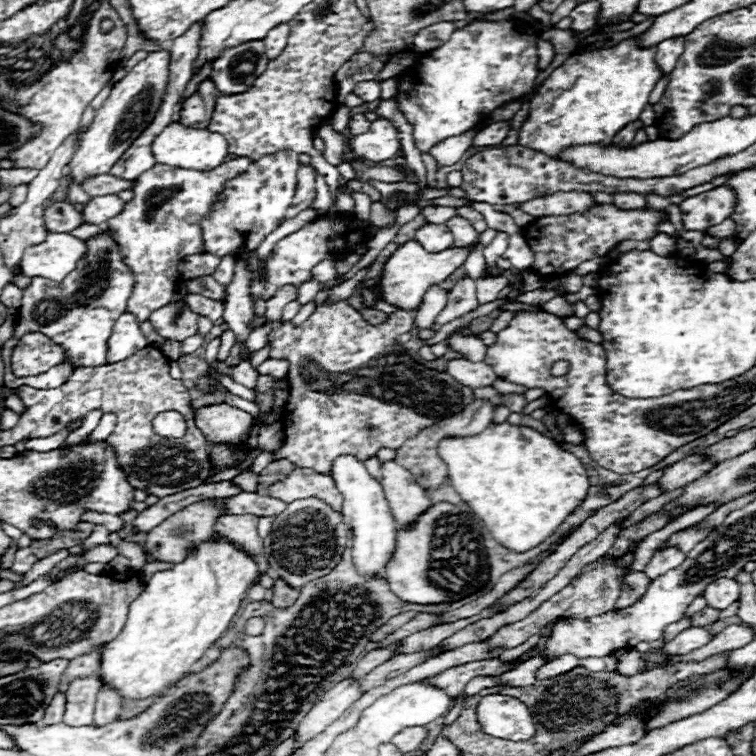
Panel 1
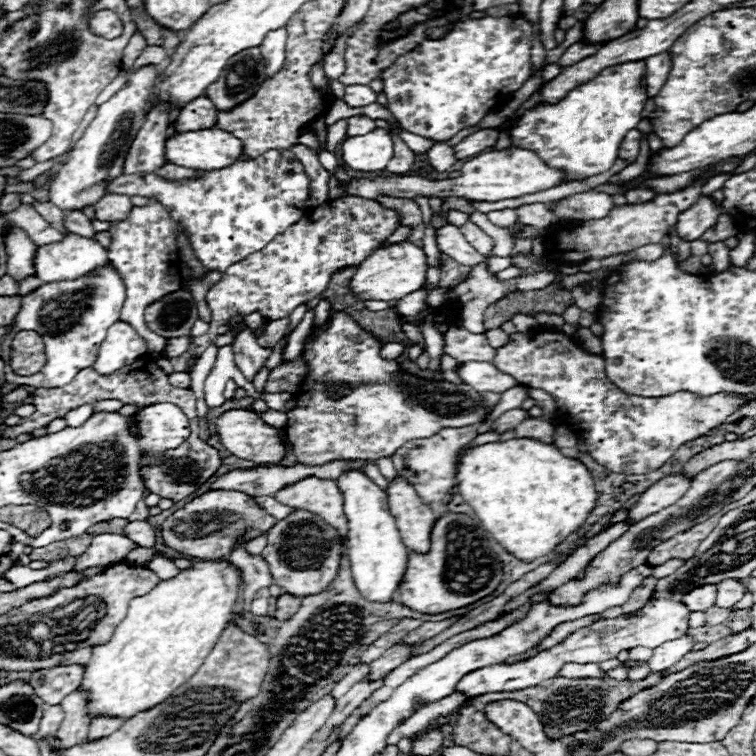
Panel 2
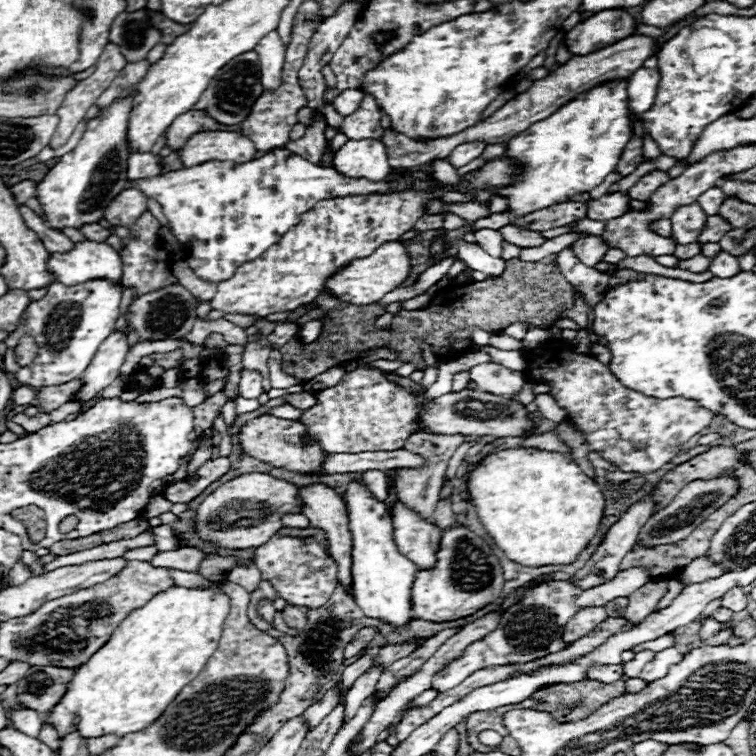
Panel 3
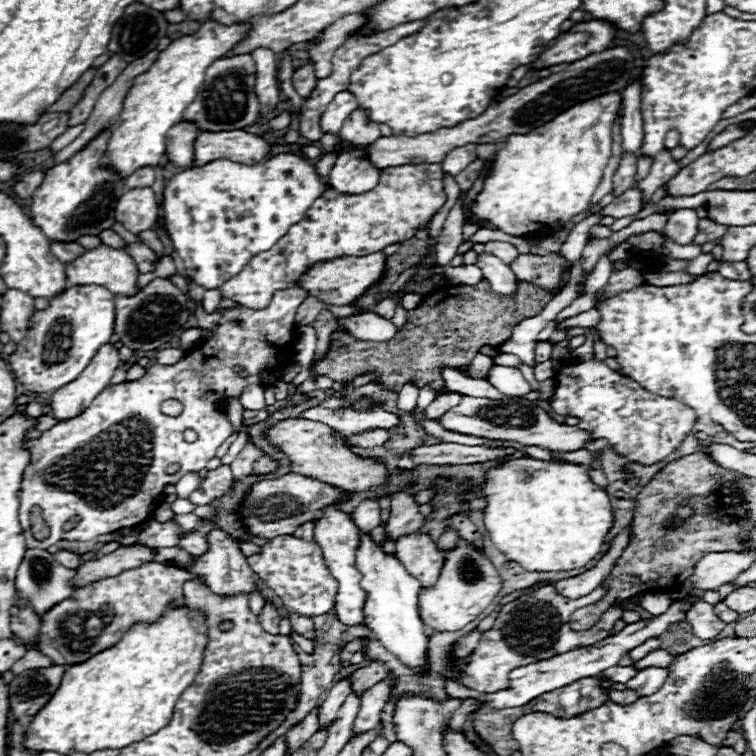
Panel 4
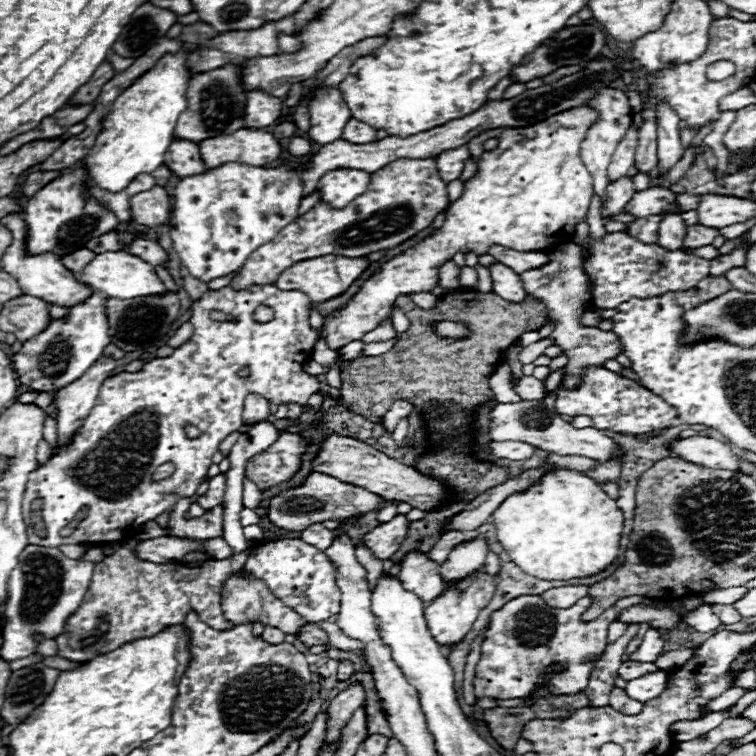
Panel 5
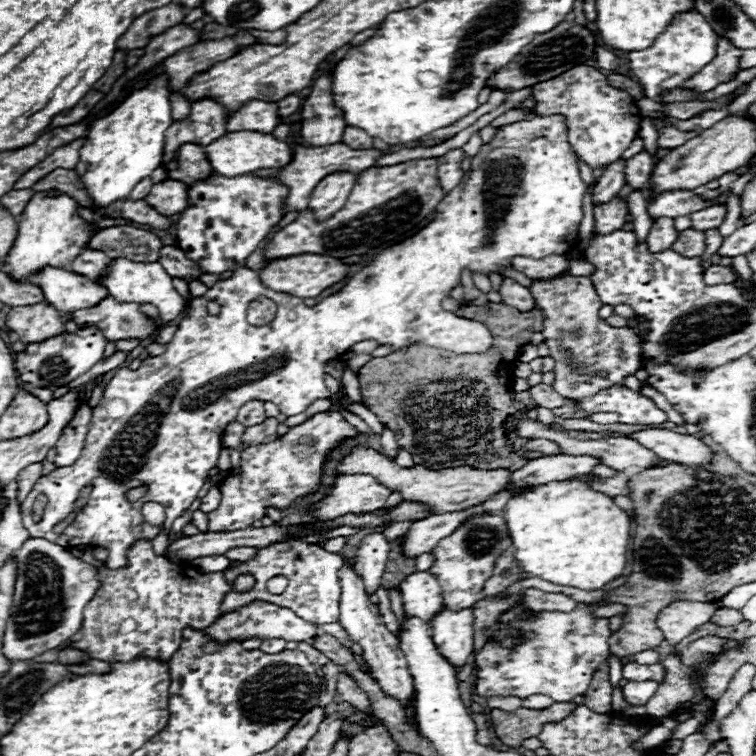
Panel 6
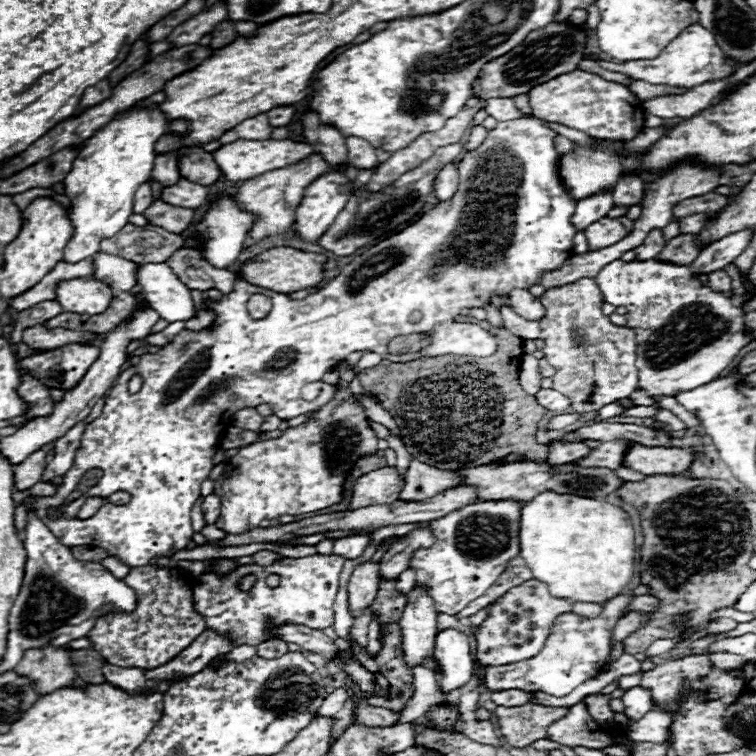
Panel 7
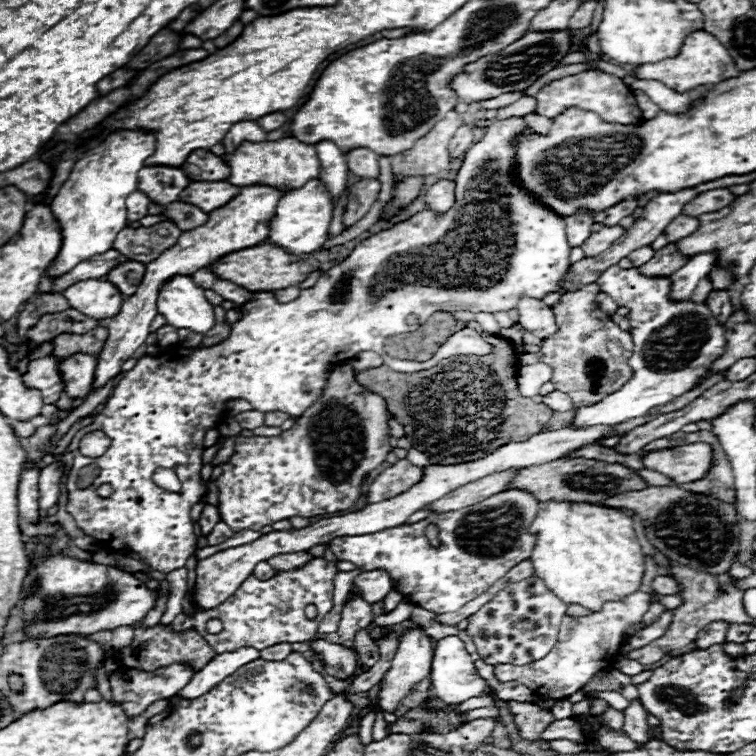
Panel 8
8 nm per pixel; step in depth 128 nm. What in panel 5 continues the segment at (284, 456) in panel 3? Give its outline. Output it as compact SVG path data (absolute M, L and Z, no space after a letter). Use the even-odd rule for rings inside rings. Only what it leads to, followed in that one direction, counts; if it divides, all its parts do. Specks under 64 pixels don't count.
M330 434L328 438L322 440L320 450L312 460L312 470L334 476L342 482L358 484L360 488L366 488L386 500L408 502L412 508L420 508L424 512L434 510L446 496L446 488L442 486L442 482L420 474L416 468L398 464L394 458L382 454L380 450L376 450L360 440L340 436L340 434Z

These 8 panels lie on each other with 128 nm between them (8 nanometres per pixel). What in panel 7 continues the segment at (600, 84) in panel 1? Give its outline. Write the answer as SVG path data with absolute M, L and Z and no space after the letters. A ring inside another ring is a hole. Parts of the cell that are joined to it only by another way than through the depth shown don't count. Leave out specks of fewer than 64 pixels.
M516 118L516 120L508 120L508 122L498 122L498 126L494 130L488 132L486 140L482 142L480 148L468 152L462 156L462 160L458 162L458 176L460 176L460 184L458 184L458 190L456 194L448 200L448 202L440 202L436 204L436 208L432 208L430 212L426 212L418 222L410 224L408 228L404 228L400 234L394 234L382 242L378 242L376 246L368 248L364 254L360 256L354 256L354 260L340 272L340 276L332 278L328 284L324 284L318 292L310 294L308 298L304 300L292 300L288 298L286 294L278 294L278 292L272 292L272 290L264 290L264 288L258 288L258 286L252 286L250 282L242 280L240 276L234 278L234 290L230 294L224 294L222 300L214 302L214 300L208 300L208 310L212 310L216 314L214 318L214 330L206 328L206 330L200 330L200 332L192 332L192 330L182 330L180 334L176 334L176 338L162 346L160 352L156 354L144 354L140 356L140 364L138 366L130 366L126 368L124 372L118 374L118 380L114 382L114 386L110 388L110 394L106 394L106 402L104 402L104 410L102 414L90 422L86 426L86 432L82 434L82 446L80 450L76 452L76 458L74 458L74 466L70 468L70 472L66 472L66 476L62 476L62 484L56 486L56 494L54 496L36 496L36 504L34 504L34 512L36 516L50 528L50 532L64 544L64 546L98 546L98 548L104 548L108 556L112 558L118 558L122 564L134 568L134 566L144 566L150 562L150 558L154 556L164 556L172 546L176 546L176 550L184 550L188 546L188 540L192 538L194 530L190 526L190 510L194 506L194 502L198 500L200 496L200 484L202 480L210 474L210 470L214 468L214 454L216 454L216 446L218 446L218 424L228 424L228 418L232 418L232 414L236 410L242 410L246 406L258 406L258 404L270 404L274 408L274 414L280 416L282 420L290 420L290 418L296 418L300 414L306 414L310 410L316 410L324 404L328 404L332 398L334 398L334 392L336 392L336 386L330 386L330 384L324 384L322 382L322 376L326 372L330 372L330 368L334 368L338 362L342 362L350 352L356 352L356 350L368 350L368 352L378 352L384 360L398 360L398 362L408 362L408 360L416 360L418 356L442 356L442 354L456 354L456 356L490 356L496 352L496 340L494 336L476 326L476 324L456 324L454 318L456 318L456 310L464 308L468 304L468 298L466 296L454 296L454 294L470 294L470 304L474 304L474 308L480 308L484 306L486 302L490 302L490 294L498 294L498 296L508 296L508 292L512 288L530 288L532 284L540 282L540 272L542 270L552 270L552 268L558 268L566 258L570 258L572 254L572 238L576 234L576 228L574 224L570 224L570 216L574 214L574 208L576 208L576 200L570 196L570 192L564 188L562 180L560 180L560 170L558 170L558 164L560 164L560 154L556 152L554 148L554 138L558 134L554 130L550 130L542 120L538 118ZM458 246L464 246L464 252L458 250ZM252 294L266 294L272 298L272 312L262 318L262 320L254 320L250 318L248 310L246 310L246 302ZM462 298L462 300L460 300ZM454 300L460 300L460 304L456 304ZM410 332L430 332L430 344L426 348L422 348L418 354L406 354L406 356L394 356L388 352L388 342L394 338L394 336L400 336L400 334L410 334ZM440 346L440 348L438 348ZM134 374L140 374L142 376L142 390L138 394L130 394L128 392L128 380L134 376ZM312 382L322 382L320 386L320 394L318 398L314 398L312 402L306 402L302 398L302 388L306 384L312 384ZM92 468L100 468L102 470L102 478L98 480L96 486L92 486L88 490L86 496L74 500L62 518L58 520L50 520L46 516L46 510L52 508L52 506L60 506L66 496L76 488L76 484L80 482L80 478L92 470ZM118 490L124 490L124 492L130 492L132 498L128 504L124 506L116 506L116 504L110 504L110 502L104 502L102 508L82 520L78 518L78 512L82 508L82 504L86 502L86 498L90 496L100 496L100 498L108 498L110 494L118 492Z

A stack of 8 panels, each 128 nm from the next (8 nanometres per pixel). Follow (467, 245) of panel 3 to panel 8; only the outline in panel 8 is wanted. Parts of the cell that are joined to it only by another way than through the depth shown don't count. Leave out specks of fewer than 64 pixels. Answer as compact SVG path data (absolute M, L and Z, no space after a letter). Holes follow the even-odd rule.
M524 296L518 300L516 310L520 314L520 324L542 340L558 330L552 310L542 300L534 300L534 298Z

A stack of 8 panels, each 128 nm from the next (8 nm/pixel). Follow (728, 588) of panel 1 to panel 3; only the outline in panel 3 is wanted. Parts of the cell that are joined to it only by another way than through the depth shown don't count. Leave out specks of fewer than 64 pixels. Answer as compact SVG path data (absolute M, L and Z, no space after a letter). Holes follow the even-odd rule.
M730 588L730 592L726 592L726 596L722 596L722 606L732 612L746 608L746 602L748 602L748 596L742 592L742 588Z

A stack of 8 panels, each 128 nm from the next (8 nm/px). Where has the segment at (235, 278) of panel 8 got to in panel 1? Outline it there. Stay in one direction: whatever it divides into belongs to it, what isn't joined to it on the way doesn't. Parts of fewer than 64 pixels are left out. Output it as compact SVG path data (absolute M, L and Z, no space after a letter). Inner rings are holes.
M410 240L402 244L386 262L382 282L380 282L380 294L388 304L400 306L400 308L418 308L424 300L424 294L432 286L440 286L456 268L464 264L468 254L474 248L446 248L446 252L426 252L418 242Z

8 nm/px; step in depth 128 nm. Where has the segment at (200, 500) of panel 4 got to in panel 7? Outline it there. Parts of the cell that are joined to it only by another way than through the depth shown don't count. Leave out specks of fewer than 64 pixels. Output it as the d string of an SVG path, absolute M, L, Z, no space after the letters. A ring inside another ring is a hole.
M210 494L204 498L202 502L202 510L204 510L204 520L206 524L214 524L218 514L220 514L220 498L216 494Z

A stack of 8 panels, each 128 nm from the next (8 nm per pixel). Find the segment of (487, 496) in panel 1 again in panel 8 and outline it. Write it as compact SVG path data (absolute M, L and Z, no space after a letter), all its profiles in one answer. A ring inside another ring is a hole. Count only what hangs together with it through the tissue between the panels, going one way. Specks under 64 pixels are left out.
M548 500L548 502L542 502L538 506L538 514L536 518L532 520L530 524L530 534L536 534L536 544L534 544L534 550L530 554L530 560L532 560L532 566L534 566L534 576L538 576L540 580L544 580L544 584L566 604L580 604L592 612L598 612L602 610L602 606L606 602L618 602L618 600L624 600L628 594L636 592L640 588L640 580L644 576L644 554L642 554L642 548L638 544L638 538L634 534L634 528L632 528L632 518L626 516L624 512L616 510L616 508L606 508L606 506L596 506L596 504L586 504L586 502L554 502L554 500Z

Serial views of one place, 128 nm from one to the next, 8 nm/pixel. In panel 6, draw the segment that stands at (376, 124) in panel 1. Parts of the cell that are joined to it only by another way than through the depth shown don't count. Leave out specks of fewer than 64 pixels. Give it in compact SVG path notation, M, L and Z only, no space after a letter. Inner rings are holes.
M334 172L334 176L326 176L326 180L322 180L318 188L314 188L308 208L314 210L316 218L320 220L332 216L346 204L356 178L358 176L354 176L352 172Z

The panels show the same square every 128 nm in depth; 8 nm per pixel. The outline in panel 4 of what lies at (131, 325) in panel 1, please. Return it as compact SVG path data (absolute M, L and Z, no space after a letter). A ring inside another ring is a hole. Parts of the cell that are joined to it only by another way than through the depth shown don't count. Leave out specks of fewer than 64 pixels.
M104 344L96 352L94 360L86 366L82 376L78 376L78 380L58 388L52 394L54 418L58 420L76 418L82 412L80 408L88 408L94 396L98 396L98 392L106 388L118 366L120 366L118 348L112 344Z

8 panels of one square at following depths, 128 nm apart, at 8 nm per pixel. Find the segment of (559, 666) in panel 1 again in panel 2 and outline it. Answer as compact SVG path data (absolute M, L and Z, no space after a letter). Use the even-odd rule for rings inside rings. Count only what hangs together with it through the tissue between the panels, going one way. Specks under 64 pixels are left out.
M564 664L562 672L558 676L566 678L594 678L594 676L604 676L598 668L598 664Z

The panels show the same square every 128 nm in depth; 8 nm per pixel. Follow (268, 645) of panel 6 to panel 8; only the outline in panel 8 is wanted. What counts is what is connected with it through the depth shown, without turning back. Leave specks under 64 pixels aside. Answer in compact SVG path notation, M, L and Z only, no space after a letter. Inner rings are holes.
M276 644L276 646L260 650L260 658L262 658L262 660L280 661L282 658L286 658L290 652L292 652L292 646L290 646L290 644Z

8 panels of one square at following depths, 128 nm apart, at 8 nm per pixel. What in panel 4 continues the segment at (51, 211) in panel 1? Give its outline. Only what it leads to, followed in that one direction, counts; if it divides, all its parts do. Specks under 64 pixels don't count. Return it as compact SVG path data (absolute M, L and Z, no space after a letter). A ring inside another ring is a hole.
M106 230L106 232L100 232L98 234L98 238L102 240L102 244L106 244L106 246L112 246L112 248L124 248L126 246L126 242L116 234L116 232L112 232L112 230Z

